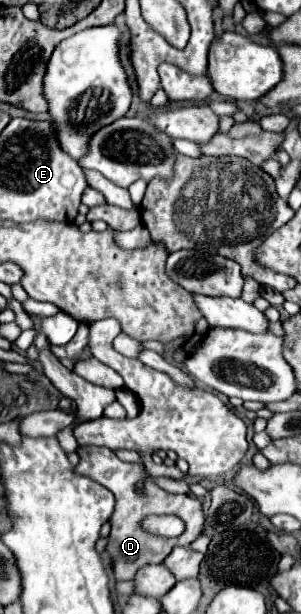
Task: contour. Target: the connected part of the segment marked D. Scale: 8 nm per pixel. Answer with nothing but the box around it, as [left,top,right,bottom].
[74,446,204,582]

